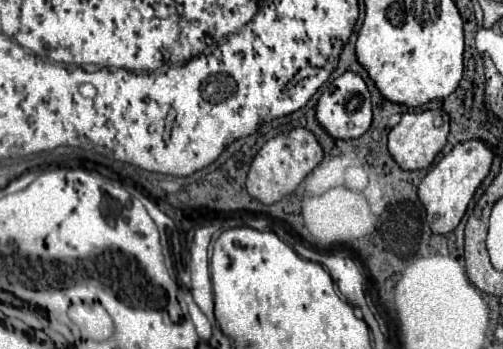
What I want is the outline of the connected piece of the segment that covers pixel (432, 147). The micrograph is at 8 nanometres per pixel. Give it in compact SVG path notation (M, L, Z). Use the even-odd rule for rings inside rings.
M425 110L425 112L405 112L397 126L389 132L387 148L393 160L403 170L425 170L433 164L435 156L443 150L449 134L449 116L443 110Z

